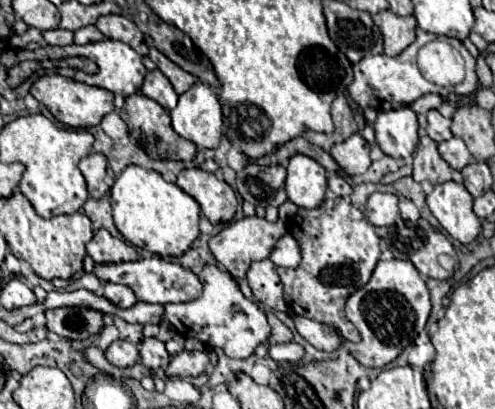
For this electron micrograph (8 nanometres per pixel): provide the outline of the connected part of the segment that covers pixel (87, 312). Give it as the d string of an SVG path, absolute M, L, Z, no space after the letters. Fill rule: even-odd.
M86 306L54 308L46 312L48 330L66 340L86 340L100 334L104 328L104 314Z

